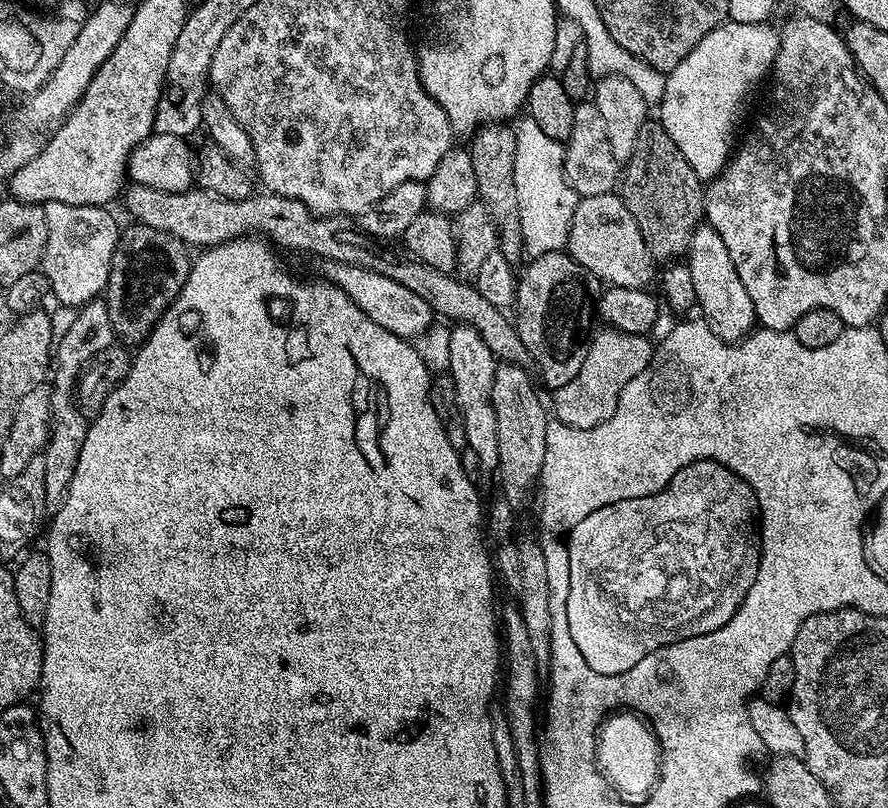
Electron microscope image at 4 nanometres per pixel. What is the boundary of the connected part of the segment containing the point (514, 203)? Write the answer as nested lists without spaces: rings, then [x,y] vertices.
[[[497,122],[481,127],[471,137],[470,147],[479,203],[486,206],[496,224],[498,251],[514,266],[519,265],[520,255],[523,257],[526,252],[518,218],[518,190],[514,190],[514,146],[517,139],[517,133],[512,133],[508,126]]]

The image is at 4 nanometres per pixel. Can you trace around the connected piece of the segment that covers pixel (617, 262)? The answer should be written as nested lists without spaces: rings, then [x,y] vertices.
[[[615,191],[606,194],[594,194],[577,199],[574,218],[570,222],[570,234],[568,235],[569,256],[573,256],[582,267],[590,274],[594,274],[601,285],[614,288],[648,288],[657,279],[658,268],[646,242],[643,241],[642,233],[638,230],[638,224],[634,220],[630,210],[624,204],[620,194]]]

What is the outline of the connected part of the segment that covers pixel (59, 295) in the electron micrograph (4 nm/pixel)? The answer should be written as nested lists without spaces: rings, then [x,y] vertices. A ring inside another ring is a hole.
[[[50,202],[43,205],[46,214],[46,250],[42,271],[48,280],[51,295],[60,304],[71,310],[79,310],[84,304],[97,299],[108,287],[108,275],[112,269],[112,259],[116,244],[120,240],[121,225],[116,225],[114,217],[104,206],[66,206],[66,202]]]

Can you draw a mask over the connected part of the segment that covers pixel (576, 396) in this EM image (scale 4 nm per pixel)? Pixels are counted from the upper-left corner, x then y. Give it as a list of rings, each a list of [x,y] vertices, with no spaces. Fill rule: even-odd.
[[[609,327],[603,331],[597,331],[591,337],[588,353],[578,374],[566,382],[566,386],[557,388],[554,392],[555,419],[571,428],[593,428],[612,417],[626,382],[630,382],[634,374],[642,374],[642,370],[646,370],[652,360],[654,344],[653,341],[648,341],[647,335],[626,334]]]

